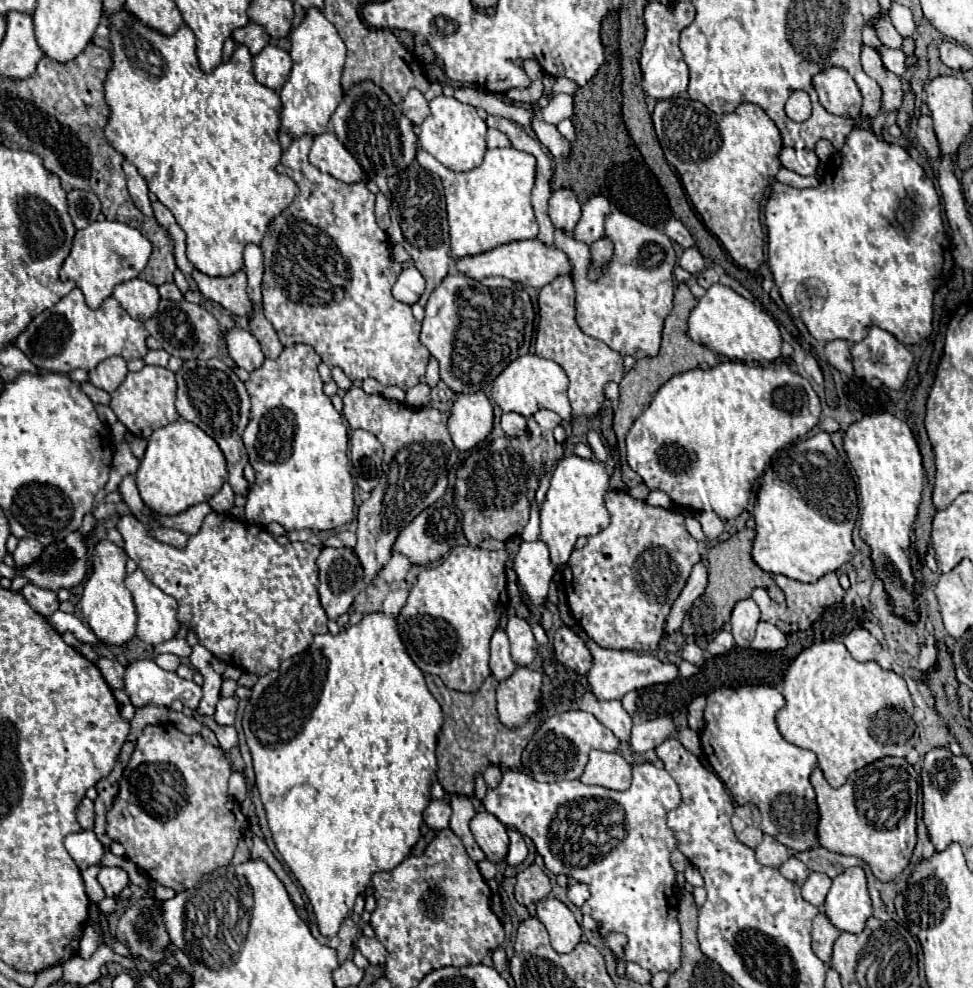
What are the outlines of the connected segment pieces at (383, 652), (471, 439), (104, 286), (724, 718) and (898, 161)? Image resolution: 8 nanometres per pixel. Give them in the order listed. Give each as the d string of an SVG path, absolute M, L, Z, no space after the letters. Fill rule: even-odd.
M368 613L362 617L360 623L350 625L348 629L340 631L338 635L332 635L332 633L316 635L312 645L304 653L298 653L296 657L282 661L280 669L266 673L252 687L252 695L244 709L242 727L244 727L246 743L248 743L252 759L254 759L256 787L260 791L260 799L266 809L266 817L268 817L268 825L270 825L274 843L276 843L278 851L282 853L284 861L288 863L288 867L292 869L298 883L304 887L304 891L314 907L314 913L318 919L318 929L322 935L326 935L326 937L336 935L342 919L354 907L356 897L368 887L372 875L376 871L390 871L396 865L400 865L408 857L414 843L418 841L422 813L430 803L430 787L436 779L438 765L436 765L434 751L438 745L438 735L440 735L442 725L444 725L444 711L442 711L440 703L428 691L424 673L408 657L408 651L404 649L402 637L398 633L396 617L384 615L384 613Z
M482 391L474 395L462 393L456 397L448 429L458 451L470 451L490 435L494 427L494 409Z
M96 221L82 231L76 231L72 251L62 263L60 279L76 281L82 289L90 309L98 309L106 297L112 295L112 289L118 283L136 279L148 263L152 245L150 241L134 227L120 221Z
M742 685L738 689L722 687L706 697L704 729L700 731L704 753L728 787L738 805L754 803L762 813L760 829L772 835L792 851L818 847L816 793L810 785L810 773L816 767L816 755L788 743L778 727L776 713L784 707L778 689L766 685Z
M854 129L844 147L832 157L832 161L826 167L826 177L824 181L830 181L830 185L822 183L814 189L794 189L790 185L784 183L774 183L772 185L772 195L764 207L764 217L766 217L767 230L767 256L768 265L772 275L774 275L774 283L780 289L782 301L786 303L786 307L790 309L792 315L800 317L804 321L804 325L808 327L810 335L818 341L834 341L834 339L844 339L850 343L858 343L866 337L870 327L880 327L884 331L890 331L900 343L904 345L914 345L914 343L922 343L930 333L932 333L932 319L934 319L934 291L940 285L940 275L944 271L950 271L952 267L952 257L950 257L950 241L946 237L946 229L942 223L942 205L940 205L940 197L934 189L934 183L926 177L924 169L898 145L890 145L882 139L878 139L872 129ZM806 279L820 279L820 283L824 283L826 287L826 297L824 297L824 305L822 309L806 309L798 297L796 297L796 289L798 285L802 285Z

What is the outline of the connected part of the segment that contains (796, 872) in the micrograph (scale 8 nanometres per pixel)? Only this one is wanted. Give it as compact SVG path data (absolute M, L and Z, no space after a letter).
M792 855L786 863L780 865L780 873L782 873L788 881L794 881L796 885L802 885L802 883L808 879L808 875L810 875L808 867L806 867L798 857L794 857L794 855Z

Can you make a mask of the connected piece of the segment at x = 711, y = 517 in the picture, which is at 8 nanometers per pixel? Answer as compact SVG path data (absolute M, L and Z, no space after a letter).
M700 511L700 513L696 513L696 519L702 523L702 529L704 529L708 539L716 539L724 529L724 521L716 513Z

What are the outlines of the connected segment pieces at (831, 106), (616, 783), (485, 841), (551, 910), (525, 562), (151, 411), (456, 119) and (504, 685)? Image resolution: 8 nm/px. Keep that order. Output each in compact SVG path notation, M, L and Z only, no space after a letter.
M832 67L814 77L814 87L826 111L836 115L860 115L862 97L854 79L840 67Z
M592 751L588 765L580 777L584 785L600 785L606 789L624 791L630 787L630 765L618 753Z
M478 811L470 821L472 835L480 849L486 853L486 859L492 863L504 861L508 853L508 835L506 827L488 811Z
M546 897L536 903L536 915L550 935L550 943L558 953L570 953L580 943L580 925L574 913L556 897Z
M522 541L514 557L514 571L520 585L534 603L544 603L548 595L548 585L554 575L554 565L548 555L544 541Z
M146 365L142 371L126 375L126 381L112 393L110 407L132 435L150 439L152 431L180 417L174 407L174 401L176 401L176 375L166 367Z
M436 97L430 101L430 115L420 125L418 143L424 151L436 157L452 171L470 171L478 167L486 153L486 123L478 117L476 109L460 103L454 97Z
M516 667L516 671L498 683L496 699L500 721L508 727L518 727L530 721L538 709L538 697L542 687L542 671L528 667Z

